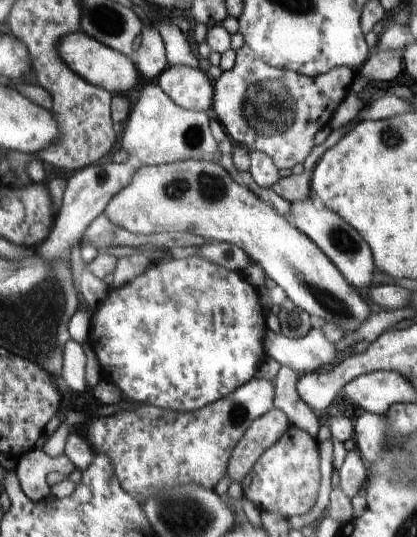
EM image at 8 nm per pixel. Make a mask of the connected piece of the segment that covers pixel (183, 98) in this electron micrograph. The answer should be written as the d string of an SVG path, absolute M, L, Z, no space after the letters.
M169 65L158 76L158 85L174 103L187 110L208 112L212 107L212 83L198 68Z

